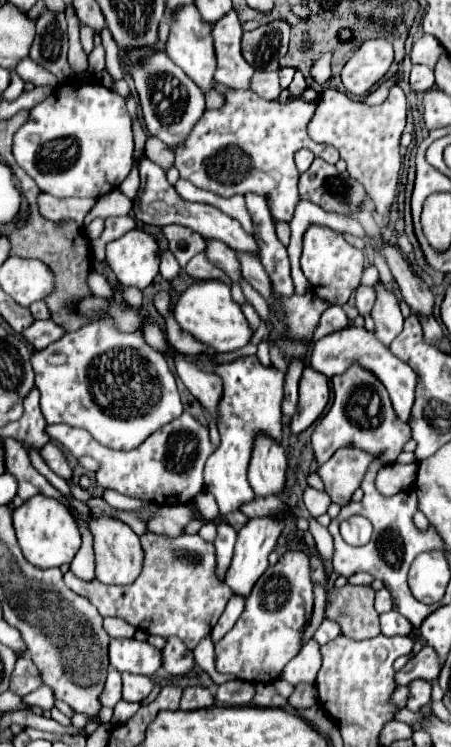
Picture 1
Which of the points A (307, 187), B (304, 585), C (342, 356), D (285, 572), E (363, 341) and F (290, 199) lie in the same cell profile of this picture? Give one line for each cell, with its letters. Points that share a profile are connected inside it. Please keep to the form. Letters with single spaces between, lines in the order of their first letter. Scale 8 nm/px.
A
B D
C E
F

